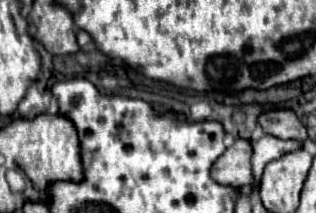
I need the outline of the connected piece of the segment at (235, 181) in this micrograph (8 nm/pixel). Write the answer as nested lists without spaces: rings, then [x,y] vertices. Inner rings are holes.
[[[238,138],[212,166],[212,178],[220,184],[232,186],[236,190],[244,186],[254,186],[252,174],[252,144],[250,140]]]

